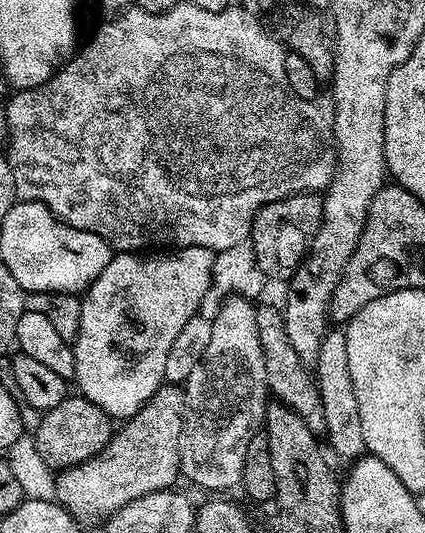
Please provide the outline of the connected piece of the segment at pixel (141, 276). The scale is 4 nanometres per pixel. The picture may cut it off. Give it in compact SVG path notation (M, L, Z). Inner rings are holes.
M193 246L192 248L176 248L173 254L159 254L156 260L142 260L139 254L115 254L112 255L109 266L105 266L105 270L101 270L101 274L96 280L85 289L82 293L82 310L81 310L81 326L79 327L79 336L73 342L75 349L75 375L74 383L79 383L78 391L87 400L92 400L97 407L103 409L108 417L123 416L122 418L130 418L143 409L143 405L159 391L164 383L165 377L165 358L169 354L169 350L173 346L173 342L177 338L177 334L181 334L181 330L190 320L196 319L197 313L203 308L203 299L205 299L211 290L211 272L215 269L216 253L210 252L208 248L201 246Z

